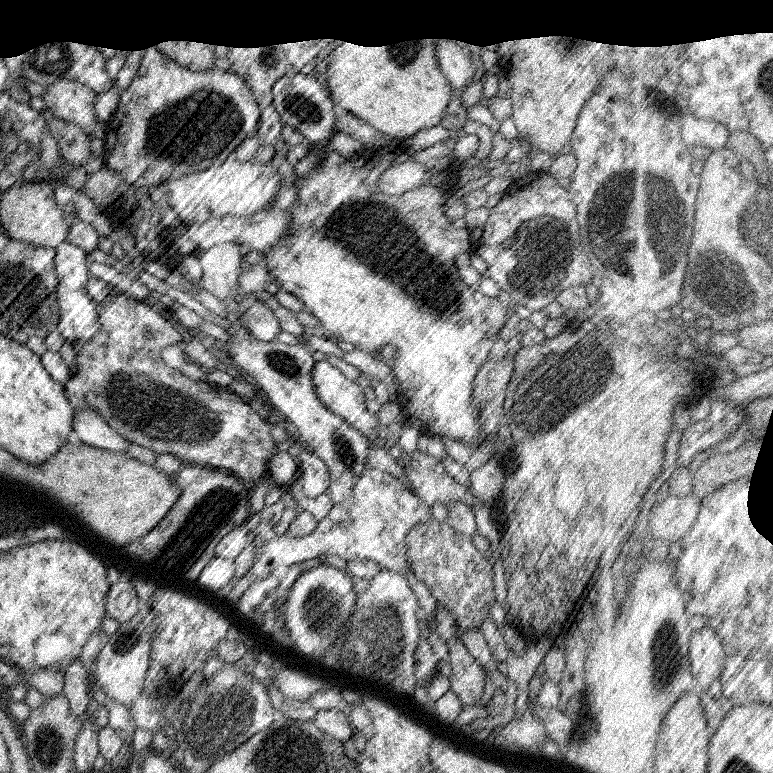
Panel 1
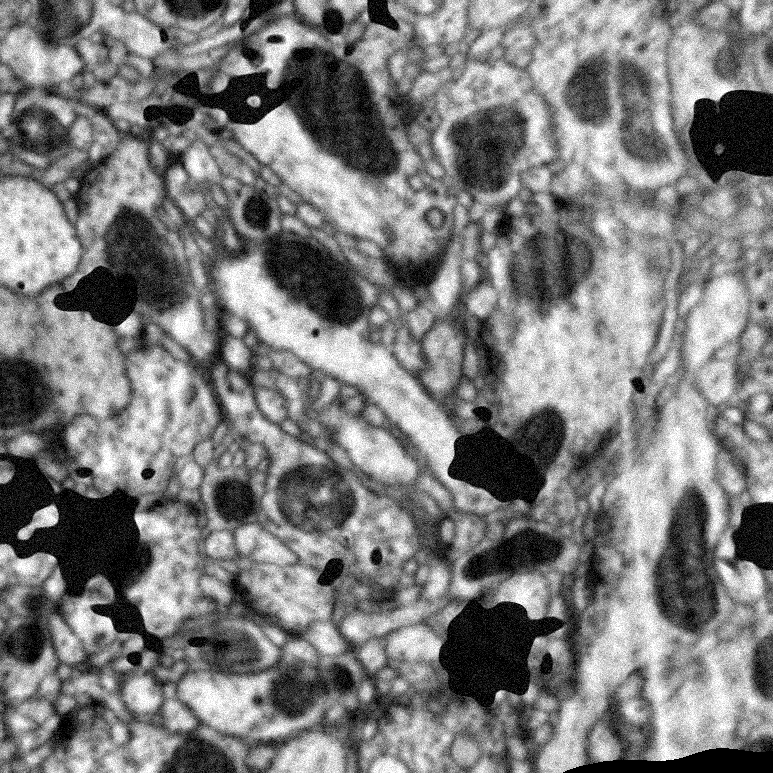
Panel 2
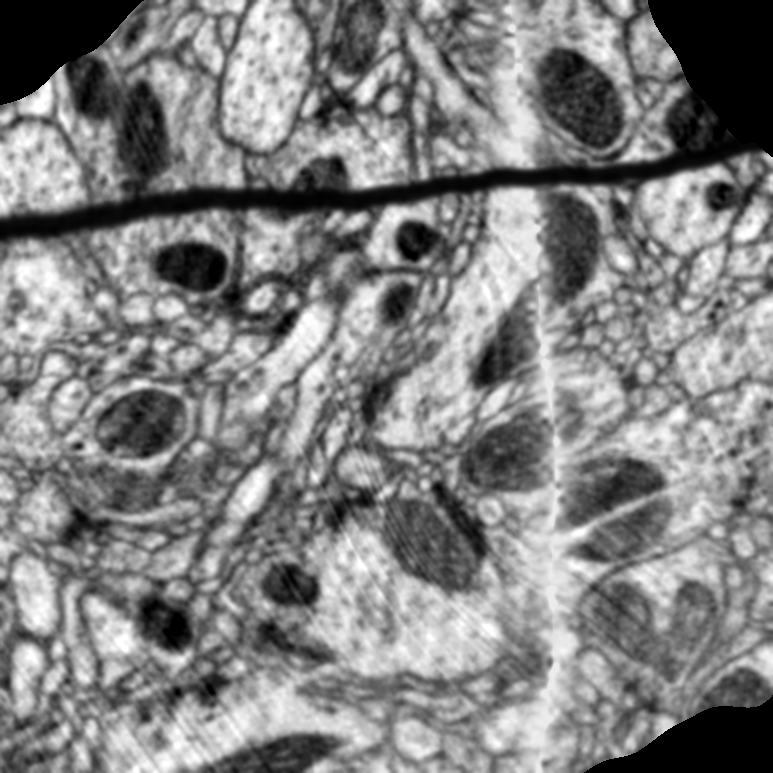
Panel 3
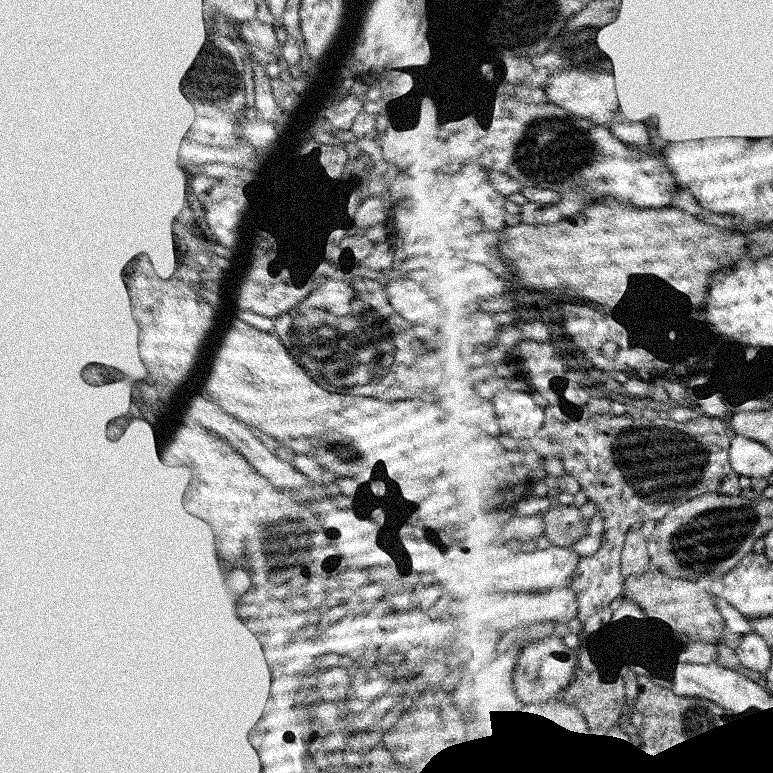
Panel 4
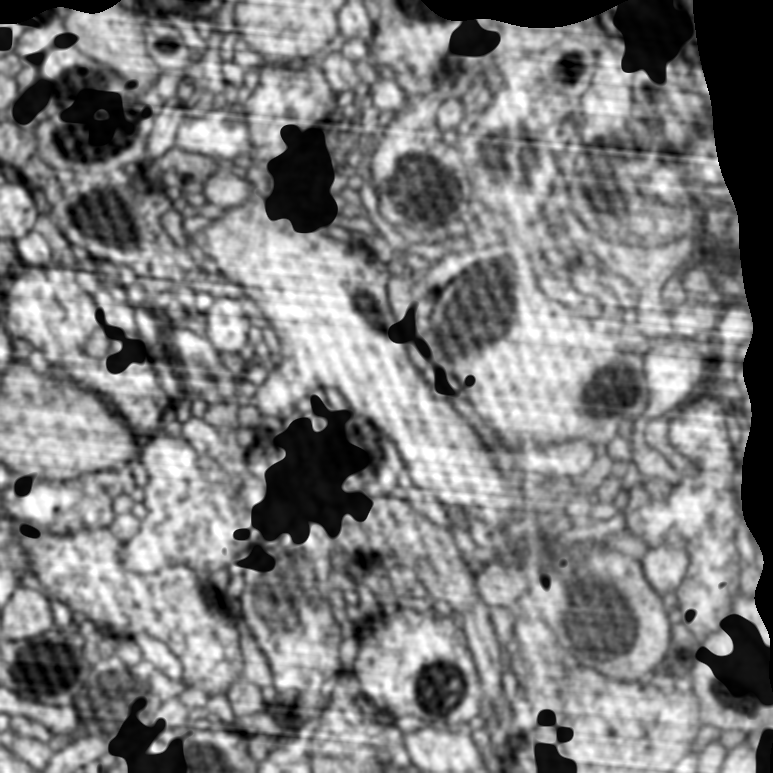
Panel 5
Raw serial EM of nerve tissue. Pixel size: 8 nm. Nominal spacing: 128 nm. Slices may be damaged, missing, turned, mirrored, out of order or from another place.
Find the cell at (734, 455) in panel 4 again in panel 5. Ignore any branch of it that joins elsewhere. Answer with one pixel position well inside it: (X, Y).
(13, 214)

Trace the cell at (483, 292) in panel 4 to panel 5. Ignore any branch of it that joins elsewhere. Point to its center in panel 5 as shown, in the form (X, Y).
(207, 441)

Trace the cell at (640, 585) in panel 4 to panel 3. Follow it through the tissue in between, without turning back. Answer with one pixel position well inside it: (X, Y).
(656, 38)

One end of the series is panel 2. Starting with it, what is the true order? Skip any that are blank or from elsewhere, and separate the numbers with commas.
2, 3, 1, 5, 4

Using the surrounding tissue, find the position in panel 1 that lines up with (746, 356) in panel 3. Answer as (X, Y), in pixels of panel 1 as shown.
(560, 89)

